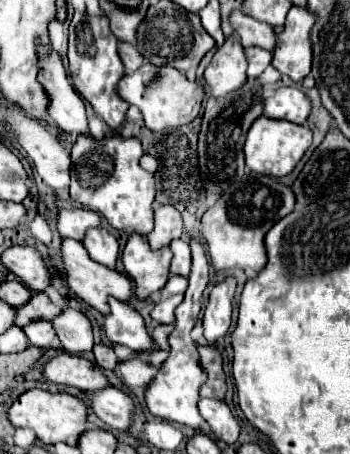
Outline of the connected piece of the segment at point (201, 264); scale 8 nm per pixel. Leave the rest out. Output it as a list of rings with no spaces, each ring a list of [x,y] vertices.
[[[188,239],[190,247],[192,247],[192,271],[188,275],[188,291],[184,295],[184,301],[178,305],[176,309],[176,321],[174,321],[174,331],[170,333],[170,357],[160,365],[156,377],[152,379],[152,383],[148,385],[144,399],[146,399],[146,407],[154,417],[160,419],[168,419],[180,425],[188,425],[192,429],[200,429],[200,425],[204,423],[204,419],[198,413],[198,389],[200,385],[206,381],[206,373],[200,367],[198,361],[198,351],[196,351],[196,343],[190,339],[190,331],[196,323],[196,317],[200,313],[200,295],[204,291],[204,287],[208,285],[208,259],[206,259],[206,251],[202,247],[202,243],[198,239]]]

